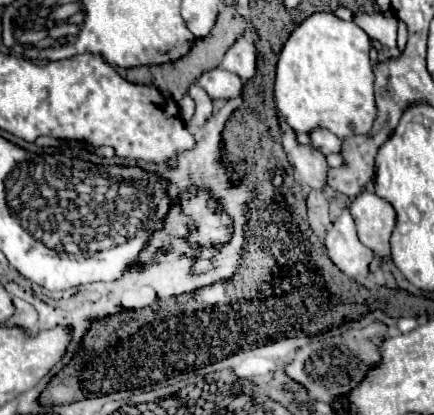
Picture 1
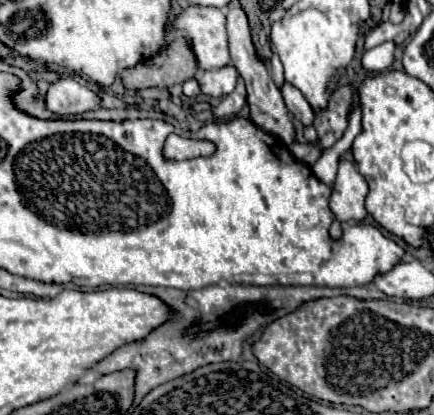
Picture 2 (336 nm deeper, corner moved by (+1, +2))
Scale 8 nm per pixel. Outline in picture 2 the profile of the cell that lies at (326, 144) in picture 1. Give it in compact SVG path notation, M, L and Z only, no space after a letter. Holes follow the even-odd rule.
M285 82L285 86L283 86L281 94L283 94L285 104L287 104L289 112L293 114L293 118L297 118L303 126L311 126L315 114L313 114L313 110L311 110L309 102L305 100L305 96L303 96L295 86L291 86L291 84L287 84L287 82Z

